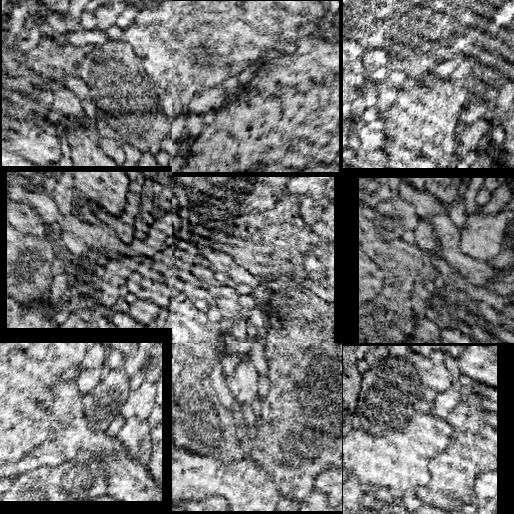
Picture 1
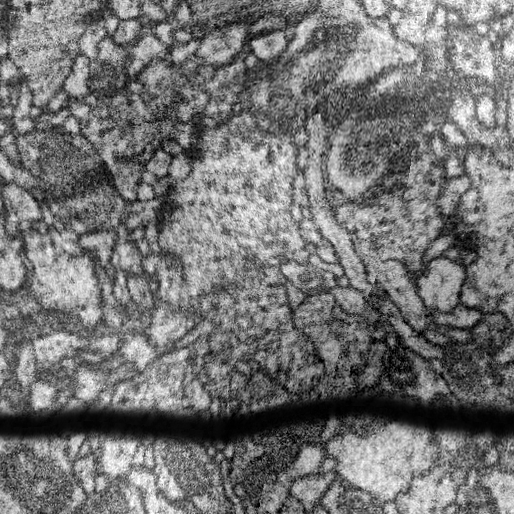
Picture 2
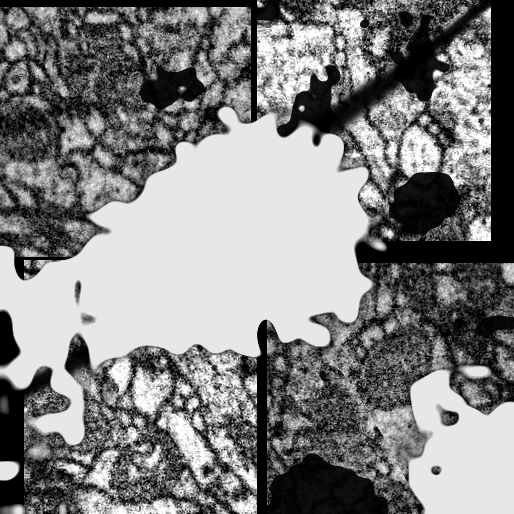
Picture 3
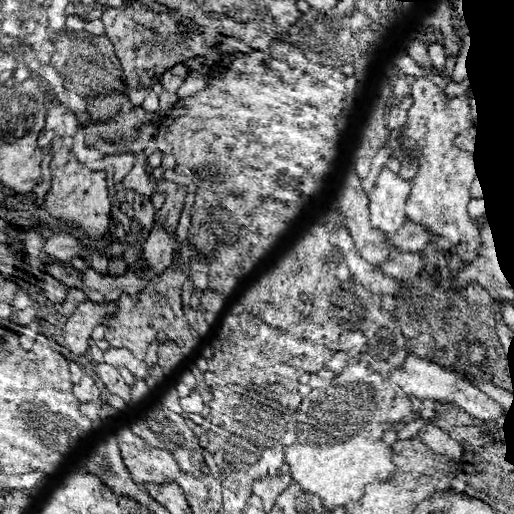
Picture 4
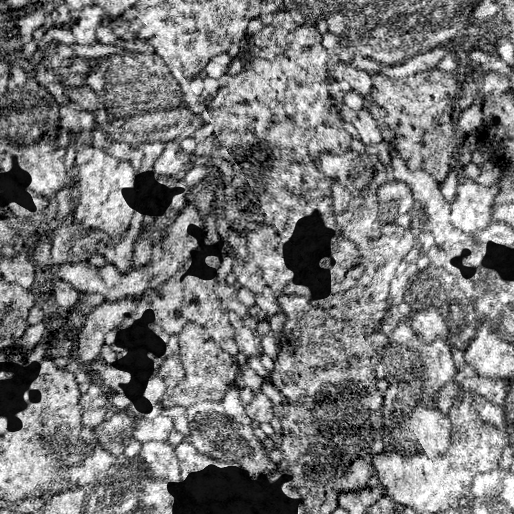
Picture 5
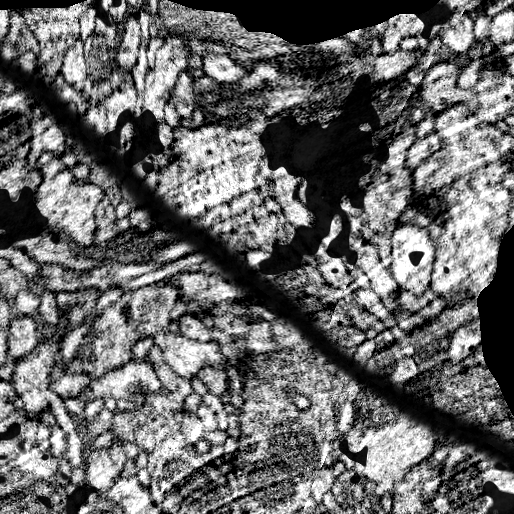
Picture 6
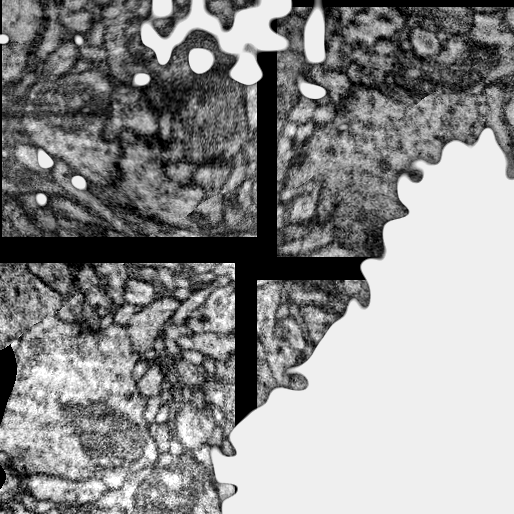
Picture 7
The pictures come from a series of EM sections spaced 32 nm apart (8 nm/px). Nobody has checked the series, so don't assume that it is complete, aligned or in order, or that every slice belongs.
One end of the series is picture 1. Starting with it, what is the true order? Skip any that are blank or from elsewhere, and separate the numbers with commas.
1, 5, 4, 2, 7, 6, 3

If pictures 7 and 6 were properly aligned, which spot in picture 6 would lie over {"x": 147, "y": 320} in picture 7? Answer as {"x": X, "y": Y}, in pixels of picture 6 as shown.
{"x": 34, "y": 372}

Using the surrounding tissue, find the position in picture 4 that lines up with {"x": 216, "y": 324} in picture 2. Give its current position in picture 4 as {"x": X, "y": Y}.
{"x": 219, "y": 257}

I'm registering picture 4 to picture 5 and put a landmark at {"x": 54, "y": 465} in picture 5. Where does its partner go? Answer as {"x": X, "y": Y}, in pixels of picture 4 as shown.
{"x": 49, "y": 447}

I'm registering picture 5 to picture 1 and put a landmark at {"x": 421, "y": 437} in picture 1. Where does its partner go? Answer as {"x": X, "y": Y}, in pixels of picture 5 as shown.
{"x": 424, "y": 432}

